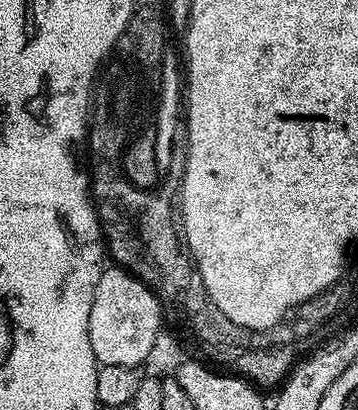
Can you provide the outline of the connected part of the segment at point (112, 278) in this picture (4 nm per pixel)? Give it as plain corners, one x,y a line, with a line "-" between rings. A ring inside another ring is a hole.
104,267
89,310
89,342
100,365
139,368
155,348
159,322
161,309
156,296
126,268

